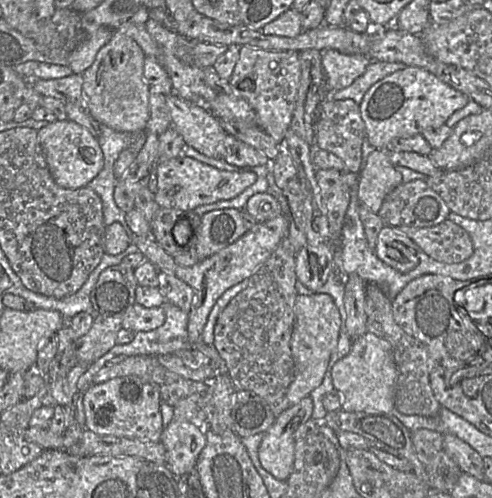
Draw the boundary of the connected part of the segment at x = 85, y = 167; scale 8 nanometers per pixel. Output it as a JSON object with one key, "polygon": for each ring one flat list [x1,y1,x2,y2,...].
{"polygon":[[69,119,54,121,38,130,38,141,55,182,66,189,86,187,104,167,99,141,89,130]]}

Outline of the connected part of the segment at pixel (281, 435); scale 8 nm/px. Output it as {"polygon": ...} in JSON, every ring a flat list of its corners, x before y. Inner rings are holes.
{"polygon":[[311,396,290,406,276,417,272,426,265,432,259,447,262,467,276,479,287,481,294,468,295,431,312,417]]}

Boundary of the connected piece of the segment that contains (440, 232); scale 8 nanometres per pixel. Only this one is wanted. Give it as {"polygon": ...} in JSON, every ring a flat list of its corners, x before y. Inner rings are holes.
{"polygon":[[449,219,431,227,399,226,394,228,409,237,424,253,439,262,460,263,473,253,470,235]]}

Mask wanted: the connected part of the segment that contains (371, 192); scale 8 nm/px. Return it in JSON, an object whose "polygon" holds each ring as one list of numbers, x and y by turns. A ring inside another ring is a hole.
{"polygon":[[375,149,359,173,358,198,377,213,385,197,402,184,402,175,389,160,386,149]]}

